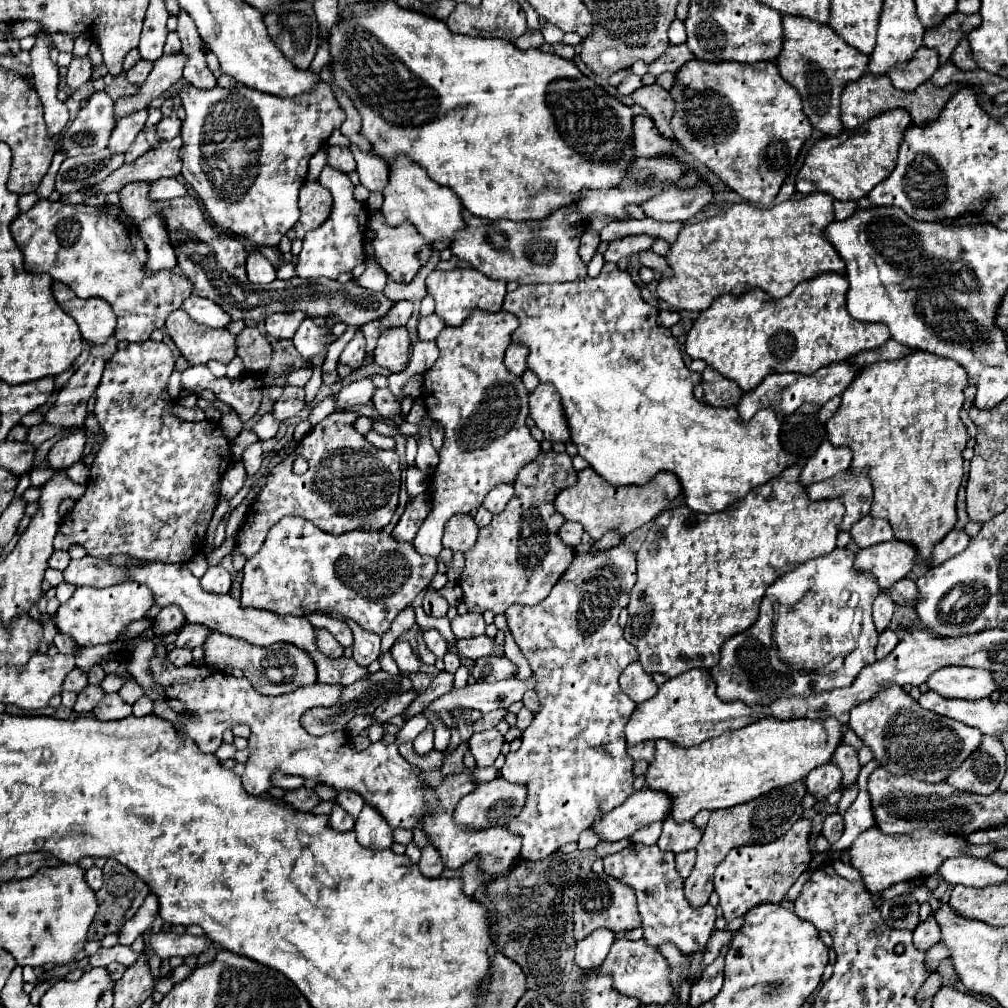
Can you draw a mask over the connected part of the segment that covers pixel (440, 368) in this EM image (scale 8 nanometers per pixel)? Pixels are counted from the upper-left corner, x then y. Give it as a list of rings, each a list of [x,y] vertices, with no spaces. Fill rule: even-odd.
[[[473,311],[461,327],[445,327],[435,339],[441,355],[423,377],[423,403],[429,417],[435,423],[443,425],[445,441],[439,451],[441,461],[431,475],[431,513],[427,515],[417,537],[413,539],[413,545],[421,555],[439,557],[443,549],[441,537],[445,523],[457,513],[475,513],[481,507],[483,497],[493,487],[501,483],[515,483],[517,473],[541,453],[541,445],[531,437],[529,427],[525,425],[529,393],[521,377],[509,373],[509,369],[503,365],[505,349],[509,347],[509,339],[515,329],[517,317],[509,315],[507,311]]]

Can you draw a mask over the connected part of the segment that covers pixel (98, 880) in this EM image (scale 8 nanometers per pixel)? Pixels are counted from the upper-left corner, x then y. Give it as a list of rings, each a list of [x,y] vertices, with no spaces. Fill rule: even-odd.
[[[91,867],[91,869],[87,869],[85,871],[85,881],[87,881],[87,885],[93,889],[93,891],[97,891],[101,885],[103,885],[103,871],[99,869],[99,867]]]

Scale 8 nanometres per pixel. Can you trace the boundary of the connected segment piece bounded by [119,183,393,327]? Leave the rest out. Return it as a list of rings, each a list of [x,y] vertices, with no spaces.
[[[127,183],[121,191],[121,207],[123,211],[135,221],[141,223],[153,213],[165,213],[167,217],[167,229],[171,243],[175,247],[179,269],[181,273],[193,283],[193,295],[205,297],[221,305],[233,321],[237,319],[255,319],[263,321],[275,311],[305,311],[311,319],[317,317],[335,317],[337,321],[343,321],[347,325],[363,327],[369,321],[381,319],[393,305],[391,299],[387,299],[383,293],[363,289],[355,285],[353,281],[339,285],[339,281],[331,279],[299,279],[291,277],[285,281],[285,287],[253,287],[249,283],[245,273],[245,259],[247,249],[241,239],[219,233],[205,217],[199,207],[199,201],[193,195],[185,195],[171,201],[161,201],[159,205],[153,205],[149,201],[149,183]]]

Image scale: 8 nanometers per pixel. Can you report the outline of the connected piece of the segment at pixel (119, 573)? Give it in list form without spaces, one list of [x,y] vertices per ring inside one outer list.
[[[89,555],[83,559],[73,559],[63,571],[63,575],[67,583],[77,587],[111,587],[129,579],[127,569],[115,567],[107,559],[97,559]]]

